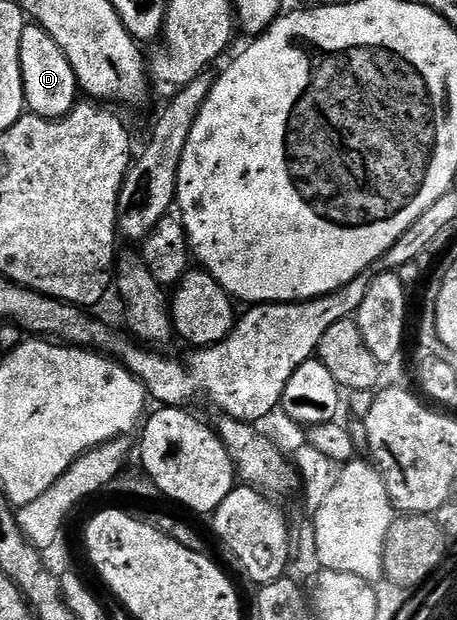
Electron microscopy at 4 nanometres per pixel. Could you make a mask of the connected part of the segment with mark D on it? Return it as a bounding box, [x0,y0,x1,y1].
[20,23,78,121]

